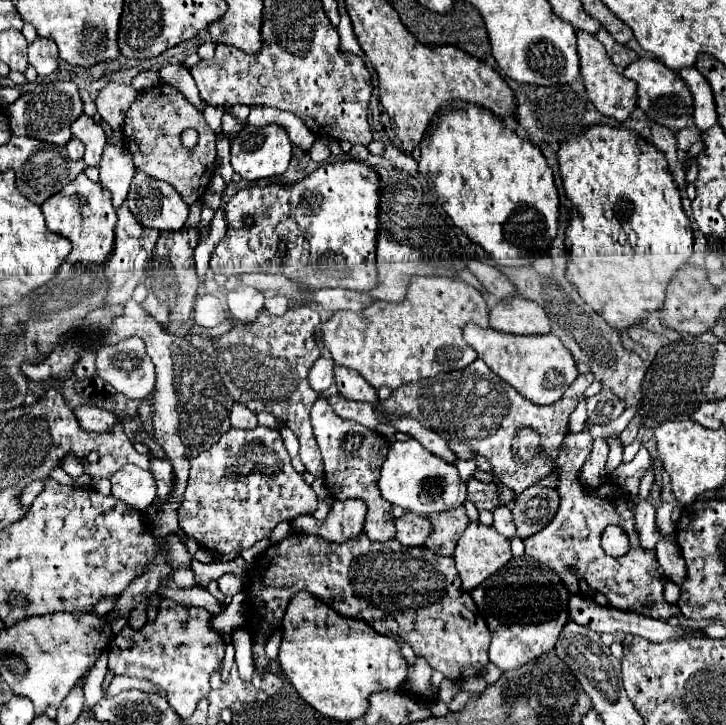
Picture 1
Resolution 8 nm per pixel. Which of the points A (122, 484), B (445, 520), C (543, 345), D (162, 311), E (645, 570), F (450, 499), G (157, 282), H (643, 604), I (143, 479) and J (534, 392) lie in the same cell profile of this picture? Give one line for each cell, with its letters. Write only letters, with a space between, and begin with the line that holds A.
A I
B
C J
D G
E H
F

